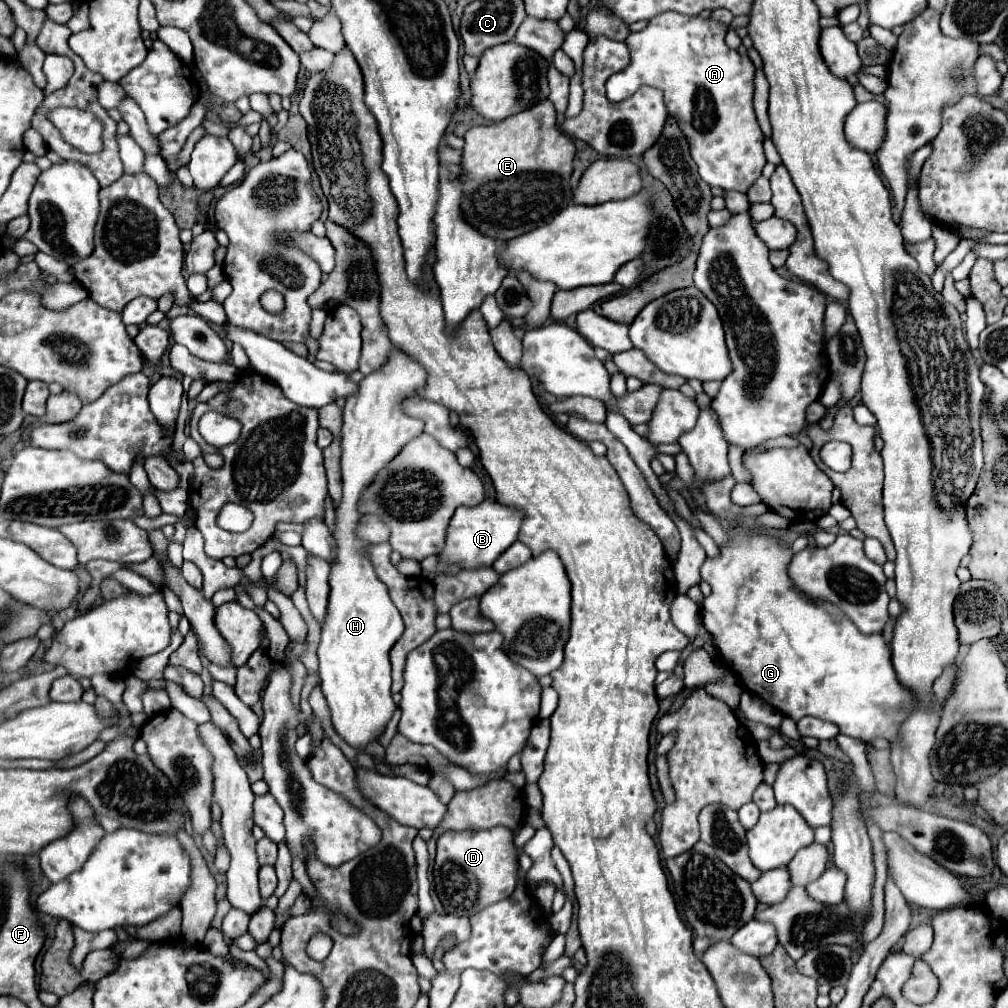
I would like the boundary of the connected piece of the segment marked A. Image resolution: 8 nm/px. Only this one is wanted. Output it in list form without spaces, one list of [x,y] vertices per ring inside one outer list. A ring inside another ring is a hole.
[[[665,11],[663,15],[655,15],[655,19],[651,19],[643,31],[631,33],[625,43],[631,51],[631,63],[623,71],[609,77],[607,97],[611,101],[627,99],[641,85],[649,85],[663,91],[665,107],[687,137],[689,151],[699,167],[701,179],[705,179],[711,187],[747,193],[747,189],[761,177],[761,169],[765,165],[763,133],[753,113],[755,67],[747,55],[739,55],[735,49],[727,47],[725,23],[715,19],[701,19],[699,15]]]

